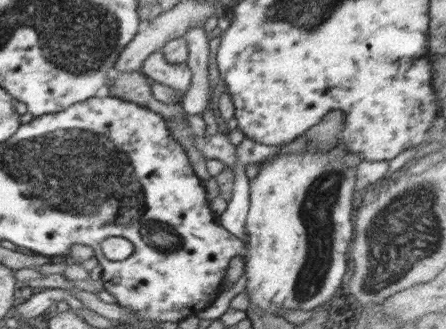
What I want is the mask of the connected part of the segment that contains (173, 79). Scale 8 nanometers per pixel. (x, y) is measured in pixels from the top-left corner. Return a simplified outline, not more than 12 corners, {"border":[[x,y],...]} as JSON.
{"border":[[161,50],[150,54],[141,72],[183,94],[192,72],[169,64]]}

